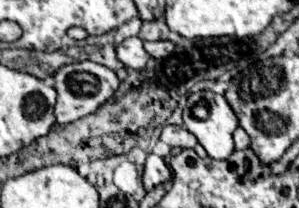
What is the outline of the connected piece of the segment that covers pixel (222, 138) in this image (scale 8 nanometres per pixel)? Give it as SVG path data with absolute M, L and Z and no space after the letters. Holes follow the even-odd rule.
M208 90L190 94L188 104L184 106L184 128L198 138L208 156L214 160L226 160L234 152L232 132L238 128L238 118L228 106L224 94L214 94ZM200 100L208 102L208 116L204 120L198 120L192 114L192 108Z

